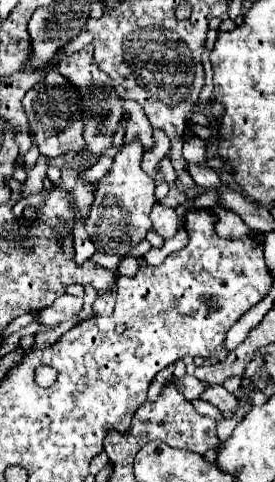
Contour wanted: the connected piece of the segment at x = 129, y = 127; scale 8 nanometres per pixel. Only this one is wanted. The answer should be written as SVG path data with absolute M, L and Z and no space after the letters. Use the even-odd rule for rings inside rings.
M123 99L121 105L123 105L123 115L127 117L127 119L123 119L125 121L125 139L141 139L143 147L149 149L153 145L153 139L151 139L153 127L147 121L147 117L143 115L143 109L139 107L139 103L129 101L129 99Z

